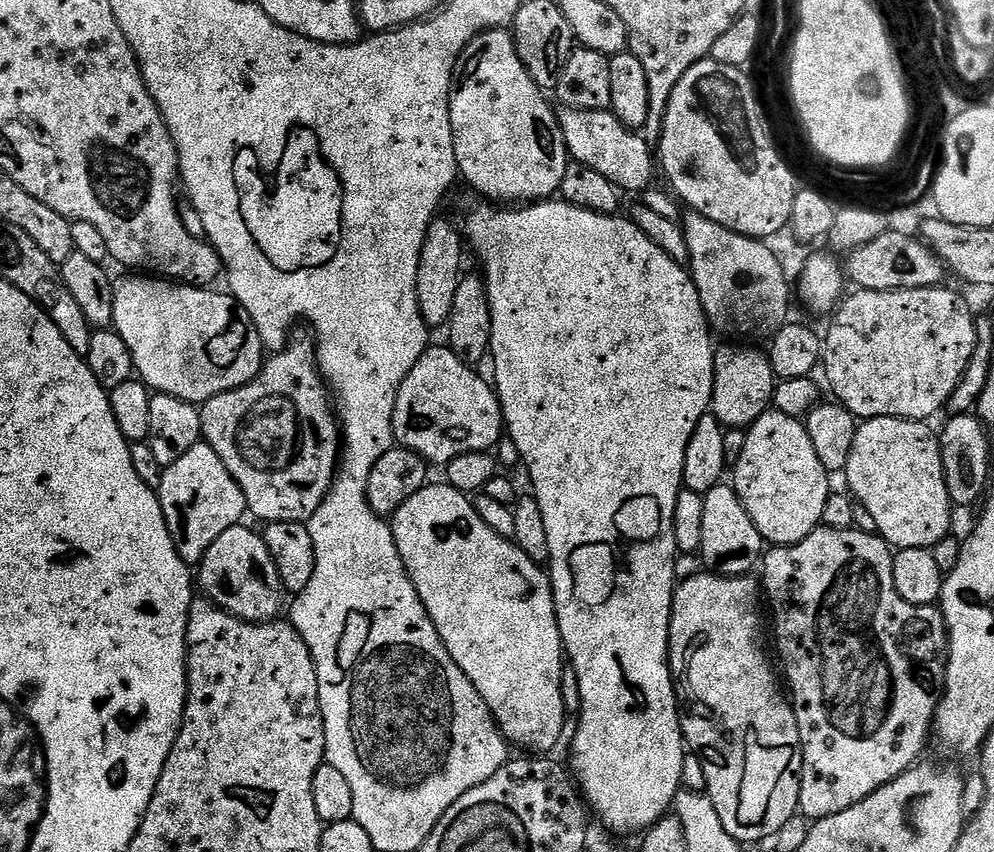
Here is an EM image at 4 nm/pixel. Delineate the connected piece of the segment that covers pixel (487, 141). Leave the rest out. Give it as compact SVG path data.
M492 26L477 34L474 39L462 50L458 58L456 68L452 72L452 93L450 94L450 126L454 134L454 154L456 155L456 167L462 180L465 180L480 196L485 196L485 201L499 202L504 206L516 206L521 202L539 202L555 197L562 186L562 178L566 178L566 170L570 163L568 147L564 141L564 135L560 129L560 120L557 109L548 105L545 89L539 88L530 78L522 58L518 58L516 43L512 41L511 31L500 26Z

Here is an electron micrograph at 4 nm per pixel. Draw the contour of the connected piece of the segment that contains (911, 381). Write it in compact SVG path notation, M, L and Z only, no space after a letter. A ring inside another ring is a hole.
M945 286L934 288L895 288L879 292L878 290L856 290L845 295L841 299L838 307L831 313L832 325L828 328L828 333L822 336L822 372L828 379L828 384L832 387L832 392L837 401L843 404L853 416L861 421L873 420L879 416L889 416L899 420L918 420L921 422L931 421L931 416L939 408L943 409L957 386L962 382L966 374L967 367L970 366L971 356L978 347L978 320L972 317L972 312L968 309L968 304L956 292L951 292Z

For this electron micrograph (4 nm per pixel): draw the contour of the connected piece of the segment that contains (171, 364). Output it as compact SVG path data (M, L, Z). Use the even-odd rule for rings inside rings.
M128 274L125 280L117 279L115 281L112 293L114 294L114 318L112 323L114 330L122 338L122 342L126 342L126 346L130 346L130 354L134 358L134 372L139 379L148 385L153 393L163 394L165 396L173 396L179 400L184 400L187 404L195 404L202 406L210 398L214 398L218 394L226 394L235 388L246 386L264 367L266 359L266 349L264 344L258 338L258 330L254 330L254 322L250 318L250 314L246 314L246 310L234 299L227 291L212 292L208 286L193 286L190 284L181 284L173 282L167 278L153 278L148 274Z

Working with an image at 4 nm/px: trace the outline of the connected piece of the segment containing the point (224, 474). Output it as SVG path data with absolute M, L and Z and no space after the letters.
M203 442L190 446L178 462L163 469L158 495L174 546L190 566L199 565L206 550L210 550L226 530L237 527L243 521L240 519L246 516L244 495L238 482L230 470L226 470L222 458L218 458L212 447Z

